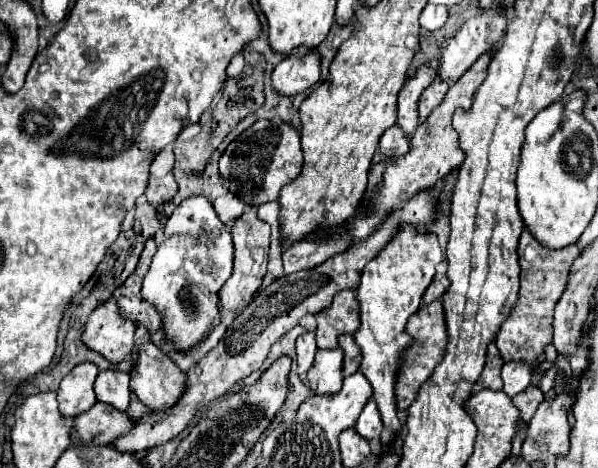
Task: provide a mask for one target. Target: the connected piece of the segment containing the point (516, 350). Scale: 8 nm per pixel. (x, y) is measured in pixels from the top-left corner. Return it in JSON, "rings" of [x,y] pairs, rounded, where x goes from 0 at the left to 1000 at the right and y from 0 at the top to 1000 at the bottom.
{"rings":[[[878,487],[868,509],[868,538],[871,538],[871,624],[868,645],[861,650],[861,662],[855,667],[855,679],[841,688],[834,701],[834,718],[828,722],[828,735],[838,752],[838,765],[844,774],[881,774],[891,778],[891,808],[888,821],[901,825],[908,803],[901,786],[895,782],[898,765],[911,752],[911,739],[925,731],[925,662],[938,637],[938,628],[948,620],[948,590],[958,556],[972,543],[962,521],[921,534],[898,517],[895,504]]]}

